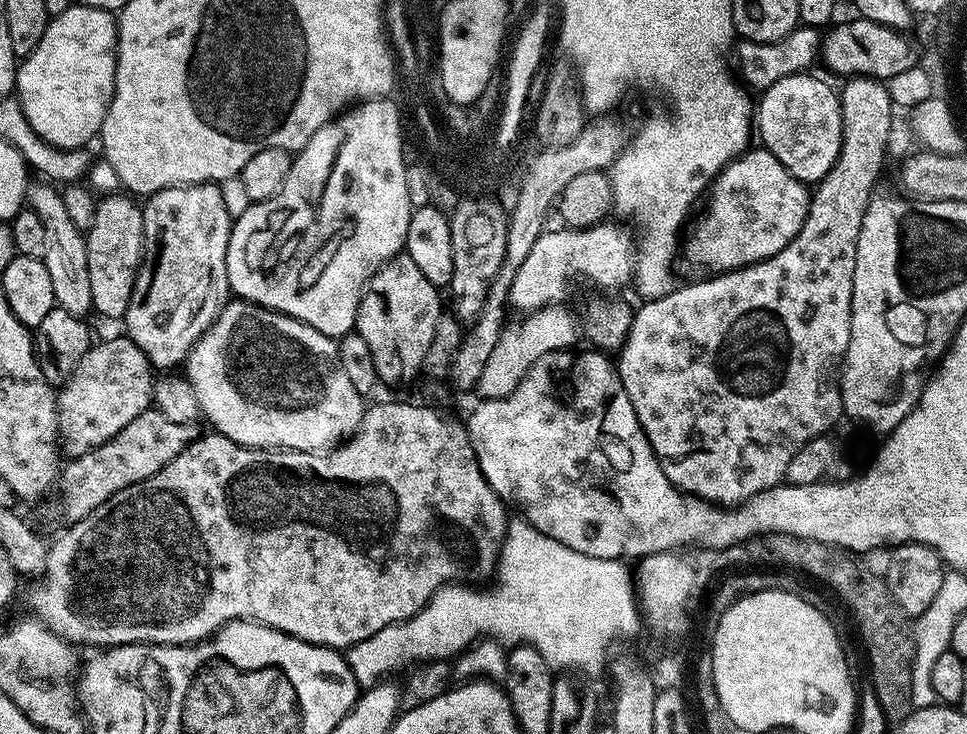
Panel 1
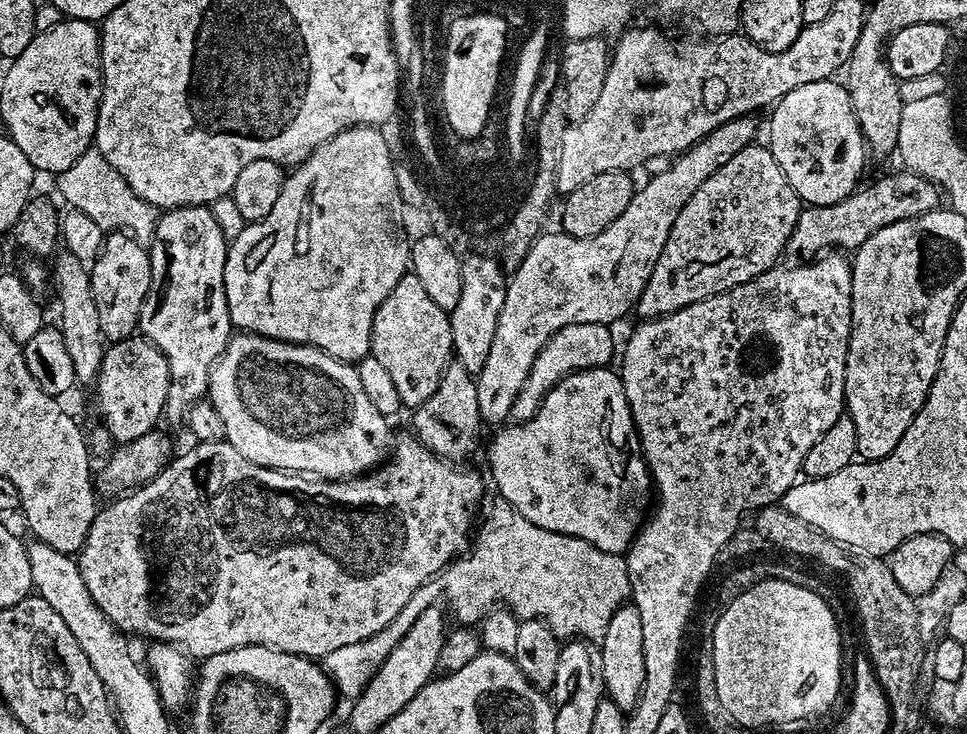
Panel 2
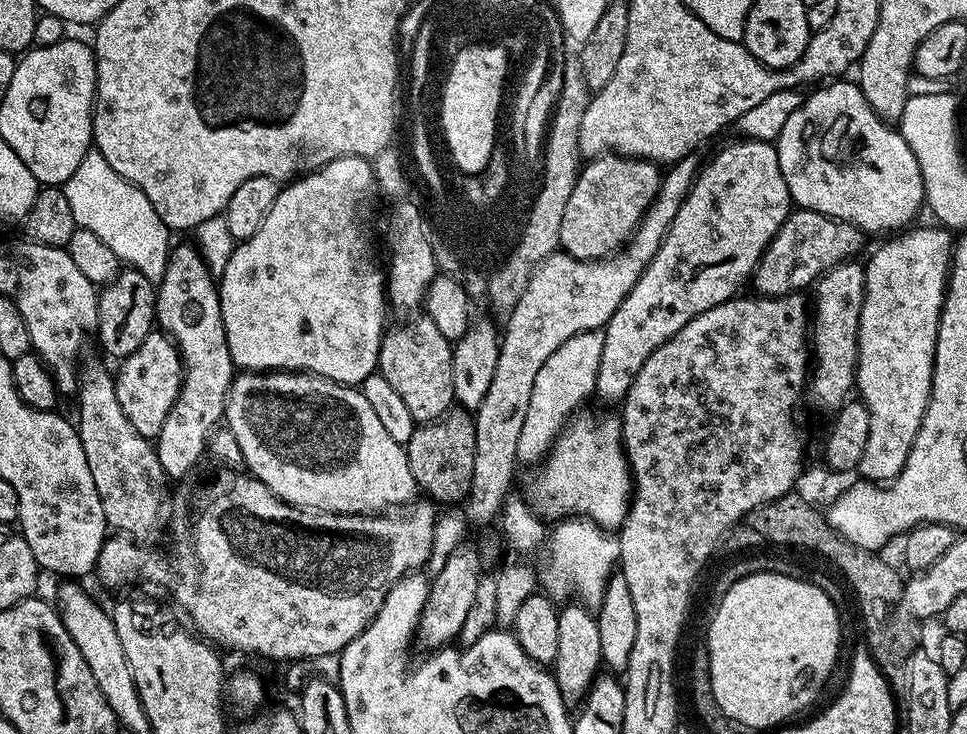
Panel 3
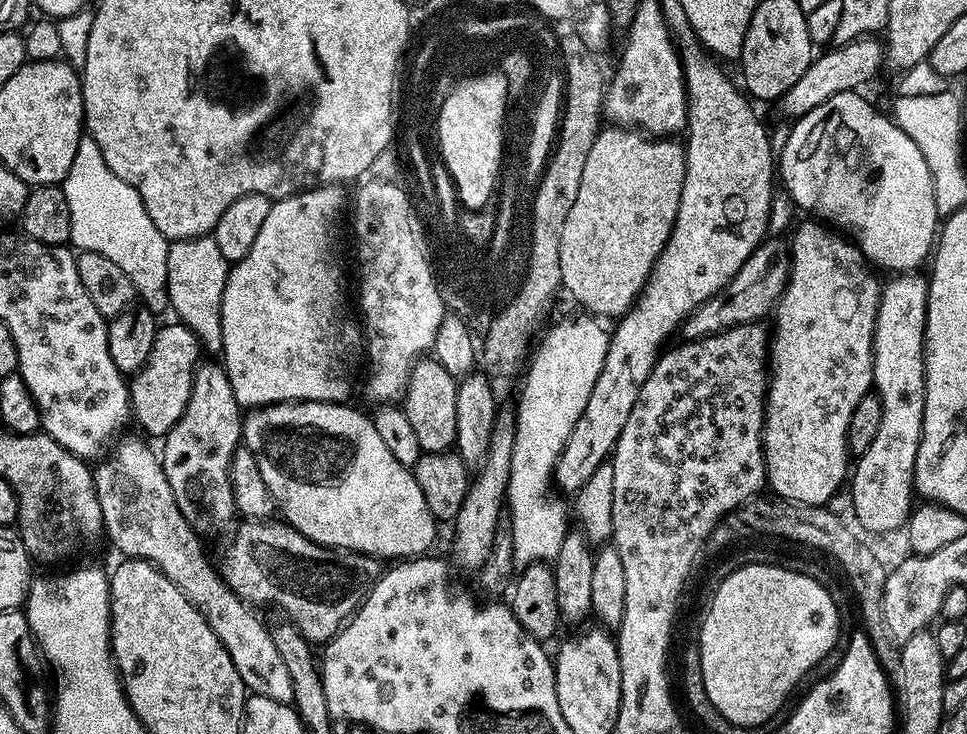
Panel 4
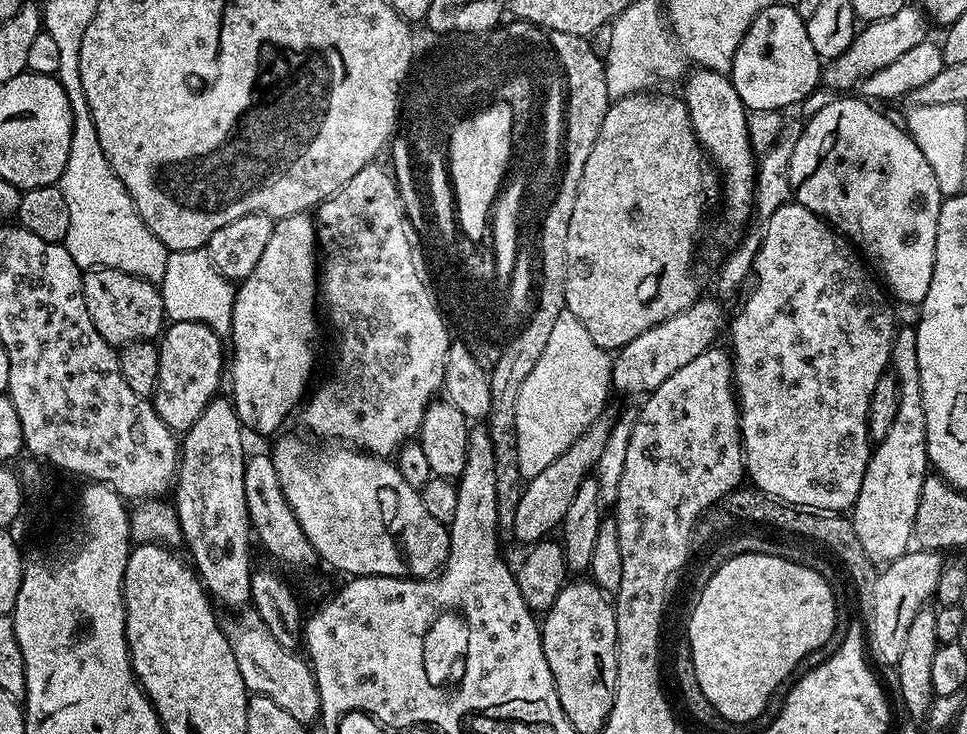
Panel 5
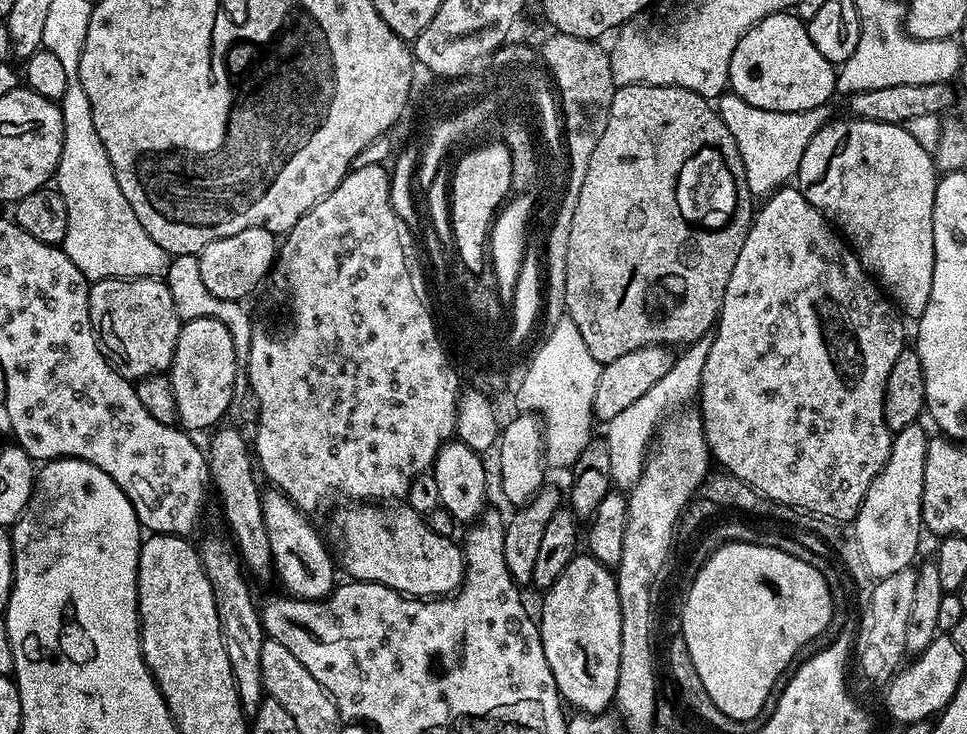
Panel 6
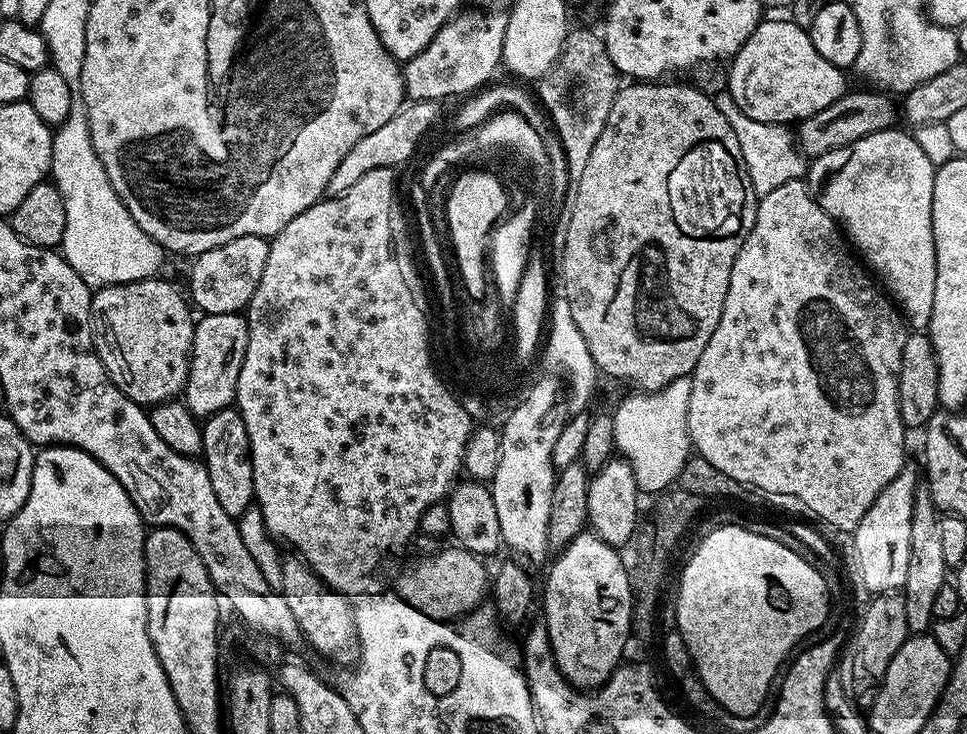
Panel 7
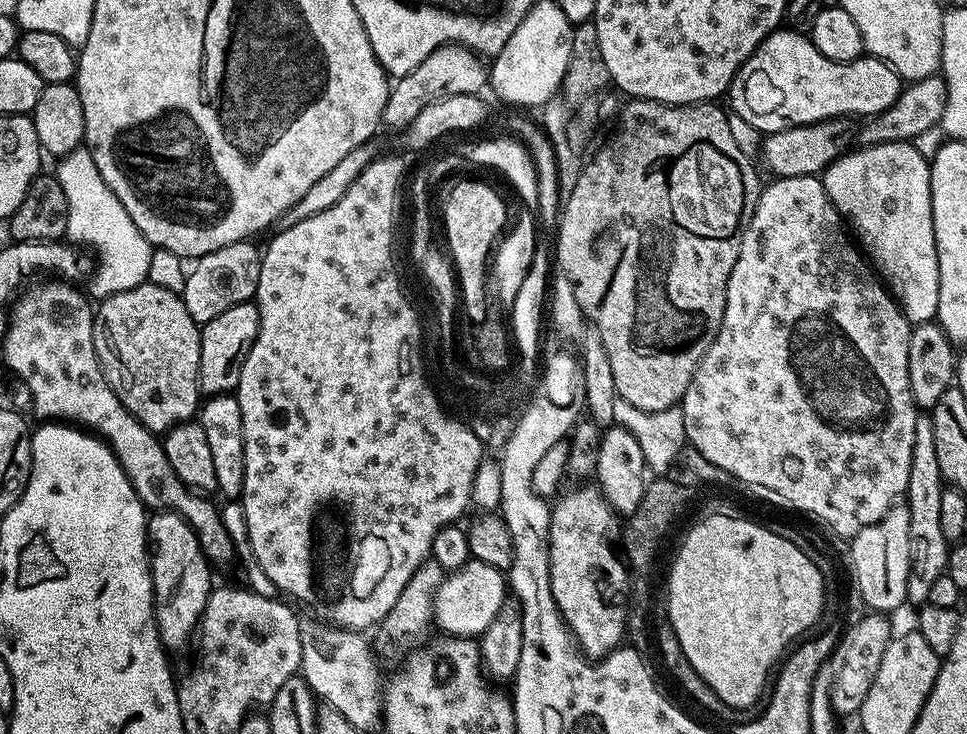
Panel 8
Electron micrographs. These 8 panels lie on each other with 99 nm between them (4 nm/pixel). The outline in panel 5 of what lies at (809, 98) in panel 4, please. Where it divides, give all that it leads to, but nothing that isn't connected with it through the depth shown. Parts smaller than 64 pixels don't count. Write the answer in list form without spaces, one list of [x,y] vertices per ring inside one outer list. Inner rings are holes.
[[[909,6],[898,10],[898,14],[890,14],[890,18],[873,20],[865,23],[850,42],[850,46],[838,58],[825,63],[822,68],[822,84],[829,90],[844,94],[852,87],[863,85],[870,74],[874,74],[882,66],[890,66],[897,58],[902,58],[906,50],[914,50],[914,46],[925,43],[929,39],[930,21],[919,7]]]

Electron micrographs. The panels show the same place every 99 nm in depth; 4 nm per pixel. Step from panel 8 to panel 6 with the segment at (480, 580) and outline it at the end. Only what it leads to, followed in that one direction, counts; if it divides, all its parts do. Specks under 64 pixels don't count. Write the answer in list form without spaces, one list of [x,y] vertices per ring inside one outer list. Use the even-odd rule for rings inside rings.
[[[400,506],[348,507],[352,508],[338,509],[336,517],[329,522],[327,539],[338,553],[339,567],[341,569],[344,567],[352,575],[349,577],[353,581],[384,584],[395,592],[402,592],[406,596],[417,598],[447,596],[460,587],[464,580],[464,553],[461,545],[451,536],[432,533],[425,517],[418,515],[415,510],[407,506],[401,506],[401,508],[396,508]]]

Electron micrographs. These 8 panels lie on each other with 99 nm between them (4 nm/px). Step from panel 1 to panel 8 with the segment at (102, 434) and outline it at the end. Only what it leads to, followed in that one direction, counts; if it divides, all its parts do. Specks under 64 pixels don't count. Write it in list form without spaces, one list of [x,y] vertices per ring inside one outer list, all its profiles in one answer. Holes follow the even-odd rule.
[[[249,302],[226,310],[226,314],[218,314],[218,318],[201,327],[200,390],[205,397],[235,393],[242,378],[246,354],[250,354],[250,346],[256,341],[259,325],[260,315],[255,303]]]

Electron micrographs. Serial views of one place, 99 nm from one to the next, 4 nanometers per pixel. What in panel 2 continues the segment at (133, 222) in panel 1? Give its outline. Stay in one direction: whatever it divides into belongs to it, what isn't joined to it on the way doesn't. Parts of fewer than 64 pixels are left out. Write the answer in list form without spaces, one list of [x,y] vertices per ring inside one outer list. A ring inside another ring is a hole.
[[[124,230],[109,231],[99,254],[90,264],[94,306],[98,306],[98,326],[108,342],[126,340],[137,331],[142,302],[146,302],[150,290],[152,257],[149,249],[145,245],[143,248],[135,239],[139,240]]]

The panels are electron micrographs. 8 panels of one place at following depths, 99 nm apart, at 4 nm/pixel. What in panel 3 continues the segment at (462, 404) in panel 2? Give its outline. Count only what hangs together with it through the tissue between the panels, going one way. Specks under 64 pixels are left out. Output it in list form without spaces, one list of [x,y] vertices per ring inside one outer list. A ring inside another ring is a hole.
[[[456,408],[437,422],[419,425],[405,445],[410,472],[417,487],[427,491],[427,497],[444,506],[454,506],[468,497],[474,474],[474,457],[477,450],[475,419],[463,409]]]

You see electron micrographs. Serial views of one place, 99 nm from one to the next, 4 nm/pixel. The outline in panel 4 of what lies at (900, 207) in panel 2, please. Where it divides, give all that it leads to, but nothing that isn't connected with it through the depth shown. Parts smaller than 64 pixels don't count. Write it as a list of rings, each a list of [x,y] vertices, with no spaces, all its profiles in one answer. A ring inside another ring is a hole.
[[[768,238],[750,254],[750,258],[738,270],[738,274],[717,296],[712,296],[705,304],[698,306],[682,325],[685,341],[700,340],[715,332],[724,332],[735,324],[751,324],[763,321],[764,315],[771,313],[777,300],[788,284],[790,267],[790,244],[784,238]]]

